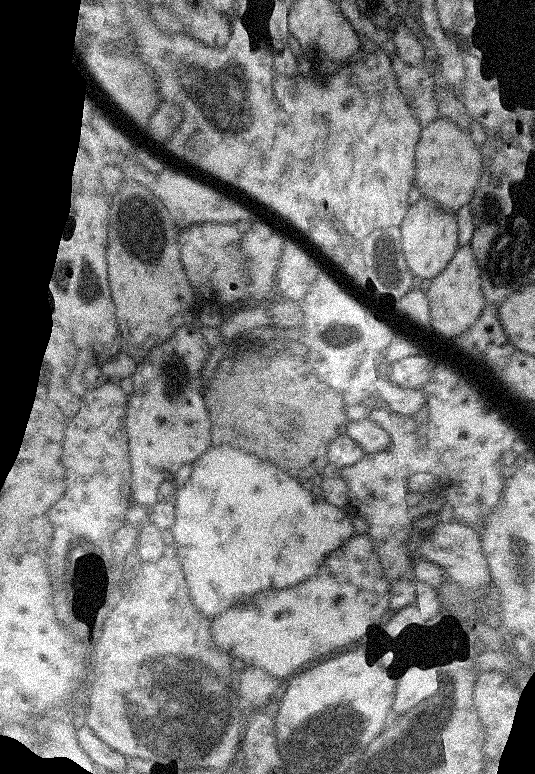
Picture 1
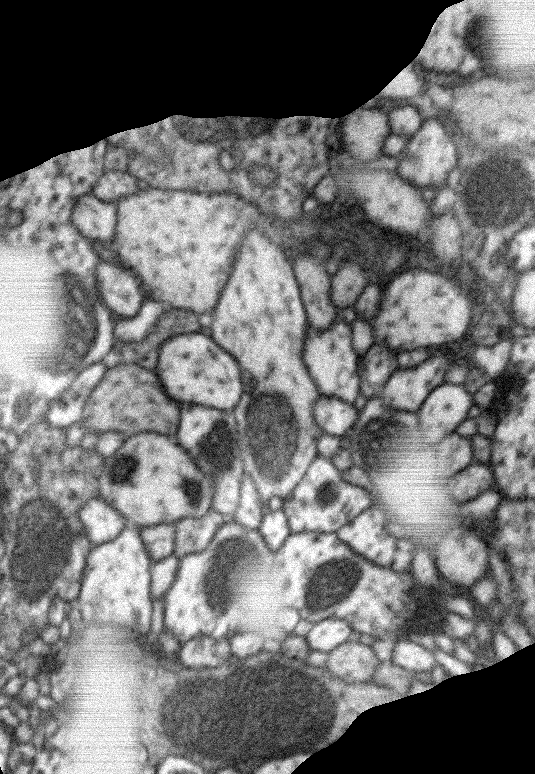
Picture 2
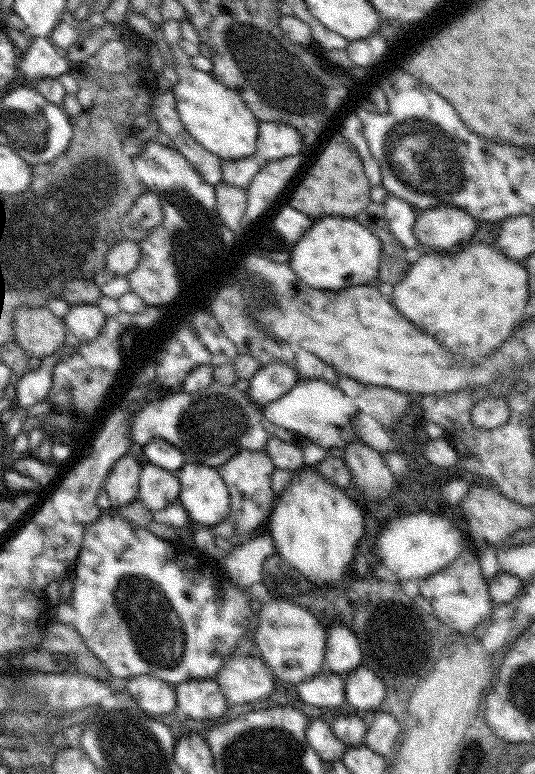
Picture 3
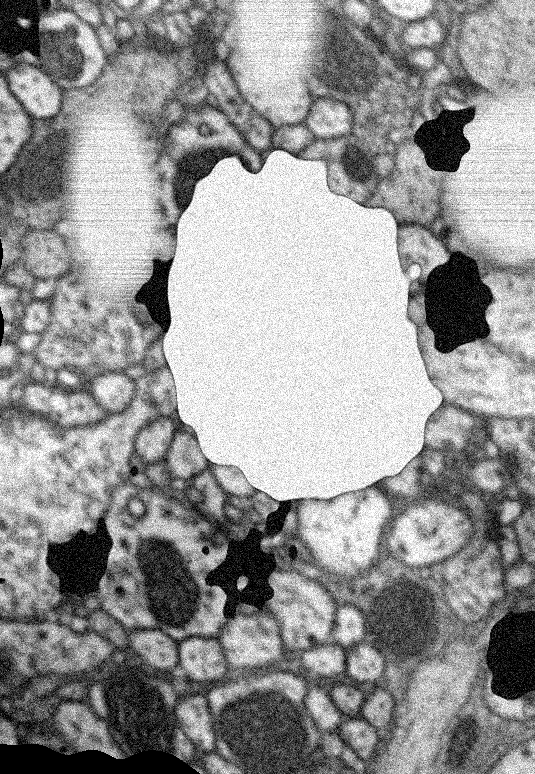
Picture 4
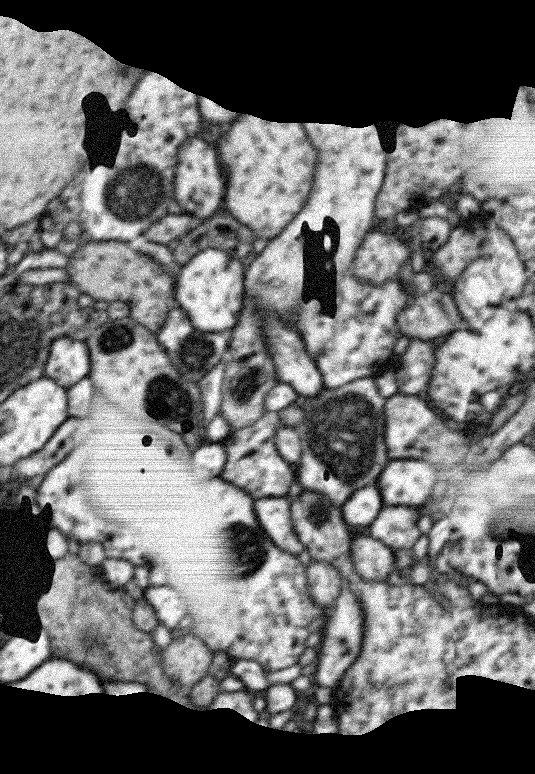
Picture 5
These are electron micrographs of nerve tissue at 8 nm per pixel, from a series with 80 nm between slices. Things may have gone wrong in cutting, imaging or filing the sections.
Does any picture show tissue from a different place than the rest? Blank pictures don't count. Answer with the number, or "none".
1

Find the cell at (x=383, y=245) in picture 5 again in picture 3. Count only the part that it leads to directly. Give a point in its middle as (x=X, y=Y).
(x=384, y=405)

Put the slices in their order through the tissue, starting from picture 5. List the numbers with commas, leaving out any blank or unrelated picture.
5, 4, 3, 2

